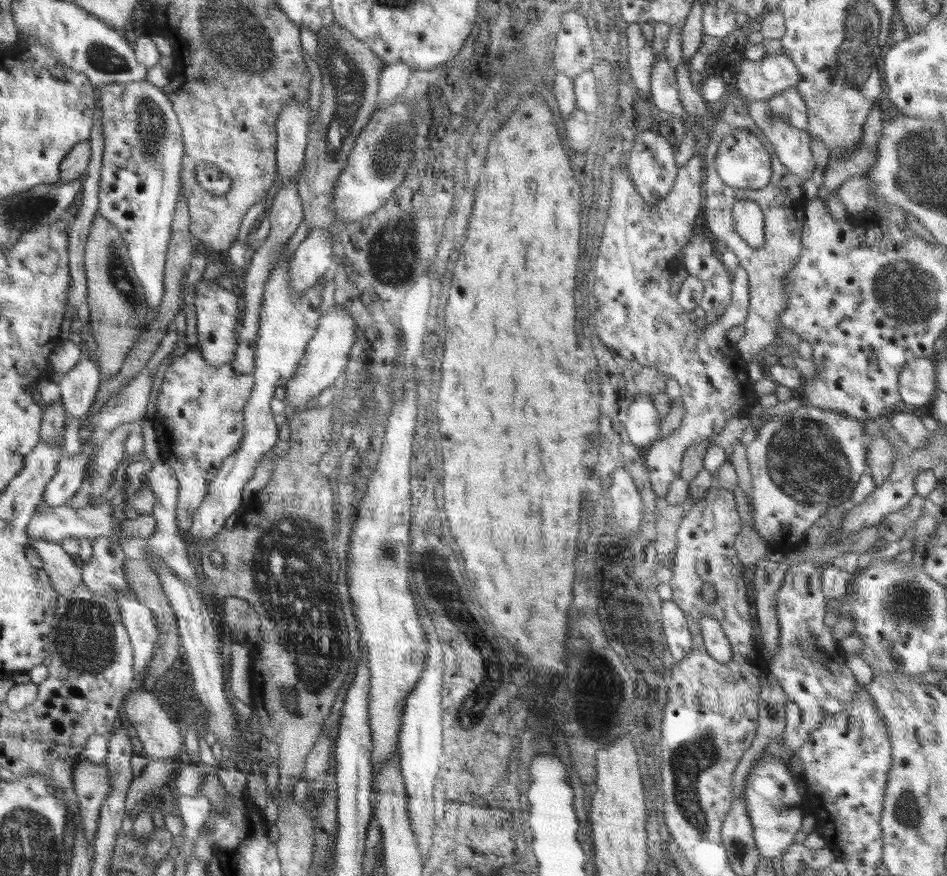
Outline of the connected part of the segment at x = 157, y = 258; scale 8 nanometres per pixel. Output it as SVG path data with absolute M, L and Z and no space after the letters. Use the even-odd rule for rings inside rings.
M145 80L129 83L112 83L97 90L101 102L101 130L103 147L98 189L99 214L106 217L129 245L130 260L145 290L149 311L157 310L164 292L164 275L167 250L171 239L171 224L181 192L185 144L182 129L172 103L162 92Z

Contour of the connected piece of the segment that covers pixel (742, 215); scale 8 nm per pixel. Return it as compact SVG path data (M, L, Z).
M742 200L734 204L732 220L736 232L754 248L762 248L765 243L763 231L764 214L758 203L753 200Z

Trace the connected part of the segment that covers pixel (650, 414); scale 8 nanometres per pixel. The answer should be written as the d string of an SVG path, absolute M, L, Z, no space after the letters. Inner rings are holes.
M650 397L635 398L634 404L627 410L626 429L632 444L649 447L660 438L660 426L662 419Z

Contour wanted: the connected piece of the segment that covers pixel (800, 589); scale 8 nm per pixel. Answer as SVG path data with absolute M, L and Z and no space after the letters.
M809 562L798 563L786 571L785 581L775 596L776 614L780 625L779 649L768 661L768 667L786 694L786 726L782 735L792 753L807 741L810 732L814 732L826 716L839 713L847 707L847 704L850 704L851 700L854 700L855 688L858 684L854 674L848 668L840 645L832 640L830 628L824 625L827 604L821 586L820 568Z

